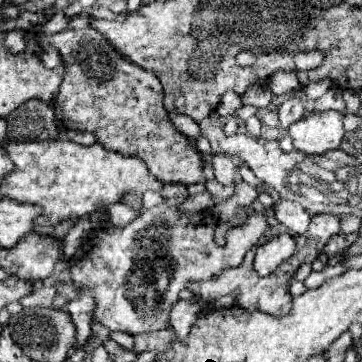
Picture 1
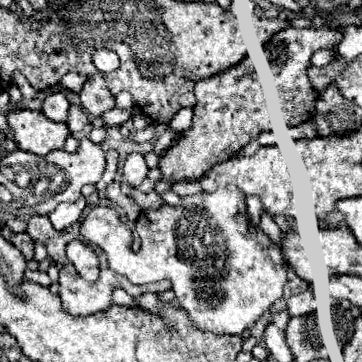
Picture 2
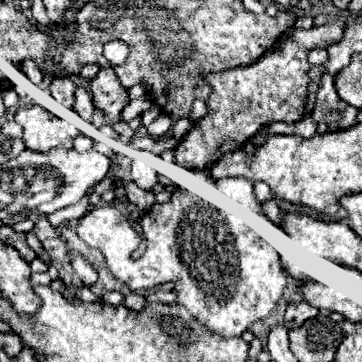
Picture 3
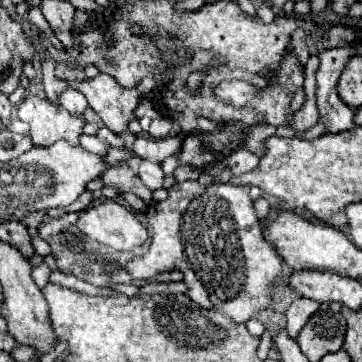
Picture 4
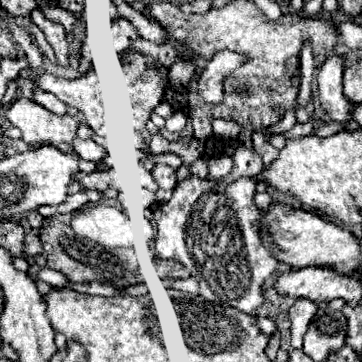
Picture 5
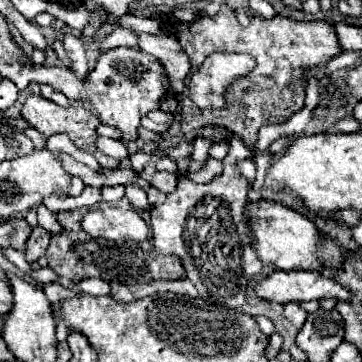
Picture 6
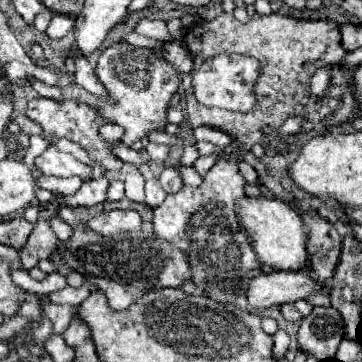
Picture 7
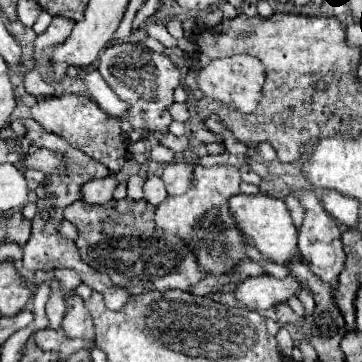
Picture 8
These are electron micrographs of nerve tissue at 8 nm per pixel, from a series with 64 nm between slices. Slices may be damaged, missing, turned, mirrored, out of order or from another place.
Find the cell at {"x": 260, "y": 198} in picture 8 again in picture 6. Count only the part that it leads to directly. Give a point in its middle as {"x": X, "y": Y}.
{"x": 289, "y": 240}

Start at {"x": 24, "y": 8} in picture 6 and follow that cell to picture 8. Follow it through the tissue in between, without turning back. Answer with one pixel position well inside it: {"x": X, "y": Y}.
{"x": 29, "y": 10}

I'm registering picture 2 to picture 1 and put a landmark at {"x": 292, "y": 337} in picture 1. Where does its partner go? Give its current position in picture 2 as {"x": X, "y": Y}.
{"x": 64, "y": 339}

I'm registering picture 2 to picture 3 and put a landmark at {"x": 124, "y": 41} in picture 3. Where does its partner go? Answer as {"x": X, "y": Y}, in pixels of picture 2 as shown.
{"x": 112, "y": 50}

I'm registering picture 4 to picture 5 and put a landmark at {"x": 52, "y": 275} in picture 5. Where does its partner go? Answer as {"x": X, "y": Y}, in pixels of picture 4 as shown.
{"x": 56, "y": 274}

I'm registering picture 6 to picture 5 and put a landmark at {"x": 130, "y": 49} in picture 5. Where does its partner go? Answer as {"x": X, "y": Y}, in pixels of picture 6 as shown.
{"x": 120, "y": 52}

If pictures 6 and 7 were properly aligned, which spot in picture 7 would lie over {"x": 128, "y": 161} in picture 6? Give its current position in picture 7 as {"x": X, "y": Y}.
{"x": 128, "y": 161}

